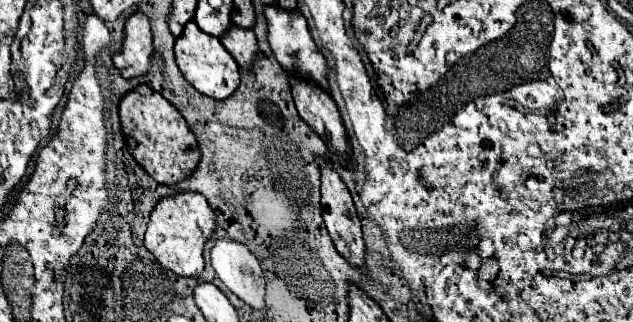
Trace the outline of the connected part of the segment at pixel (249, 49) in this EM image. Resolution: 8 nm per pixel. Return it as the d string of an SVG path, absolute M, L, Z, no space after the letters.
M230 26L230 30L226 30L226 36L220 38L224 48L234 56L234 60L238 62L240 68L248 70L254 62L254 56L258 52L258 44L256 44L256 36L252 30L242 30L240 26Z

